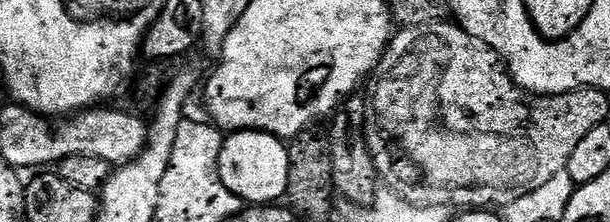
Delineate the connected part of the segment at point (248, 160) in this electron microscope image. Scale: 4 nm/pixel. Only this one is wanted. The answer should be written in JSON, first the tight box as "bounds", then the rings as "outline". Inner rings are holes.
{"bounds":[218,131,289,204],"outline":[[[235,131],[222,144],[218,162],[220,181],[247,204],[277,204],[287,194],[289,155],[287,144],[275,135],[266,131]]]}

